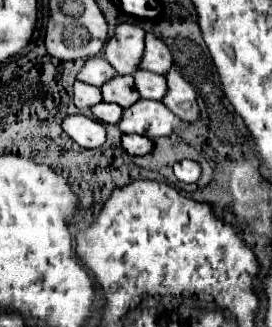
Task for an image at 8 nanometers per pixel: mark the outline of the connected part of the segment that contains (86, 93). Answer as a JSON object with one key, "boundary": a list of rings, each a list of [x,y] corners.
{"boundary":[[[78,80],[74,82],[74,104],[80,110],[88,110],[88,108],[92,108],[98,102],[102,102],[100,88],[84,84],[84,82],[78,82]]]}

